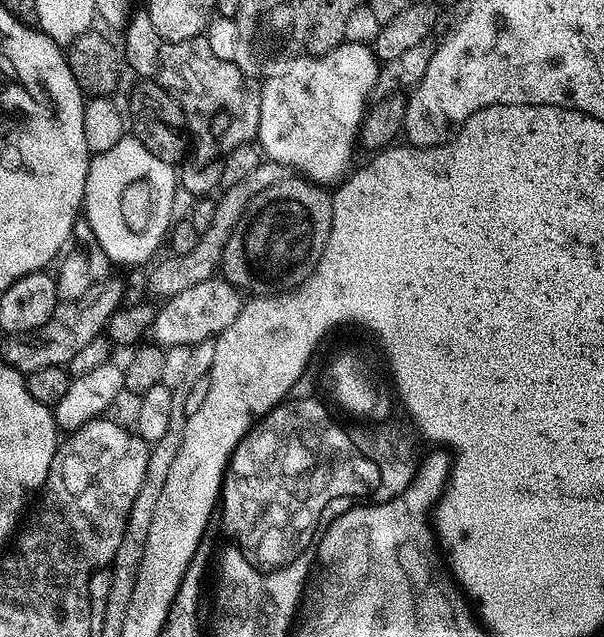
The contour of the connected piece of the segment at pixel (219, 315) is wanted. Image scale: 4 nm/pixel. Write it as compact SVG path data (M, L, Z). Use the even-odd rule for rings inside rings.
M212 278L197 282L197 286L189 286L189 290L181 290L181 294L166 297L158 305L155 321L150 325L149 332L155 335L152 336L154 343L164 349L186 344L199 346L202 345L202 340L210 341L224 332L229 322L237 318L240 307L240 293L227 280Z

